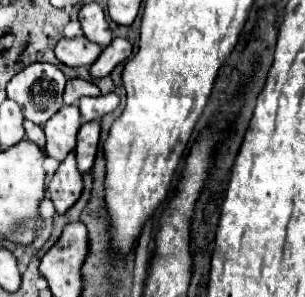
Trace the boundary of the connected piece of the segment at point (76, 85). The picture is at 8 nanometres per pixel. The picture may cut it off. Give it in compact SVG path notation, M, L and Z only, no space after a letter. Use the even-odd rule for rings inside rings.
M80 78L68 80L64 90L64 104L76 104L76 100L80 100L82 96L100 96L100 88Z

